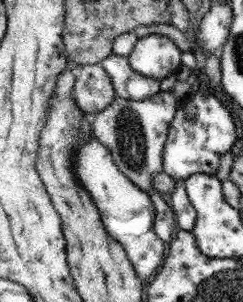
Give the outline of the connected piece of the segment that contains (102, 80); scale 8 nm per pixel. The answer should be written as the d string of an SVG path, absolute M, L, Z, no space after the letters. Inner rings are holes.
M99 64L76 68L71 98L88 117L103 112L113 102L115 92L111 78Z

